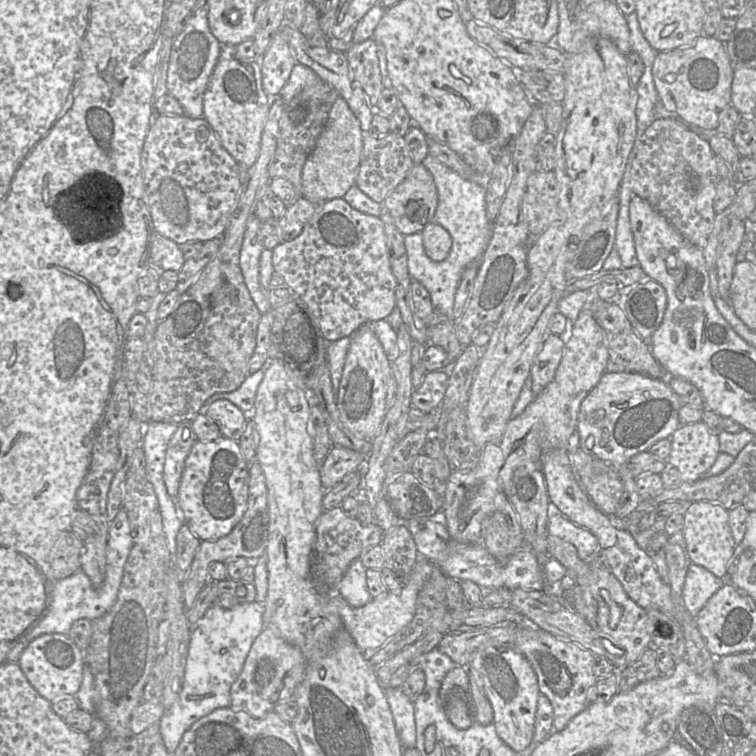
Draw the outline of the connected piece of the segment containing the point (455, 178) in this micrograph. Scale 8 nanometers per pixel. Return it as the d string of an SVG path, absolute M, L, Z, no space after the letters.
M430 154L422 164L433 176L438 192L438 205L432 222L443 226L452 237L452 247L443 261L431 260L424 248L422 232L404 237L408 256L408 270L412 280L419 281L428 290L434 308L453 318L455 294L465 269L474 261L481 261L492 237L492 223L486 212L485 183L462 178Z

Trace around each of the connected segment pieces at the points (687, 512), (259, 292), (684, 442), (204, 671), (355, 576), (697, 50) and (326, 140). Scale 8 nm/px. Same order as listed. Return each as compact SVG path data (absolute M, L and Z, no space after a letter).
M697 501L684 503L682 532L692 563L703 566L718 578L727 573L727 565L737 546L729 526L729 510L718 503Z
M254 214L249 216L240 250L239 265L250 296L263 315L271 309L269 297L259 280L260 257L264 239L275 228L275 221L264 222Z
M702 421L680 425L670 440L667 464L679 471L682 482L702 478L720 453L718 436L712 434Z
M256 601L239 604L234 610L227 610L214 604L192 628L182 690L173 705L165 711L159 721L159 732L170 755L179 746L184 733L196 721L216 709L230 707L231 687L243 669L253 642L263 631L264 612L264 604L257 603Z
M361 558L355 559L335 589L335 593L352 607L362 607L372 599L367 586L366 570Z
M704 34L691 45L658 52L652 67L658 100L665 109L676 113L686 123L707 131L716 130L720 112L731 104L733 74L734 68L725 44Z
M339 97L334 102L326 125L302 169L301 197L321 205L335 198L343 198L355 185L363 149L364 132L347 102Z

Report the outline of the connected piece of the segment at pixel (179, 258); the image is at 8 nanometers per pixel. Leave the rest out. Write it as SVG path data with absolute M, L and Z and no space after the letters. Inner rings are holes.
M152 234L146 269L153 269L158 275L166 270L178 272L185 261L177 243L161 234Z

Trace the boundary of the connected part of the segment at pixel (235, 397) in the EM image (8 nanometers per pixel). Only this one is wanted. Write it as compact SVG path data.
M268 358L265 364L257 372L248 374L240 387L236 390L232 392L216 393L210 396L201 407L199 413L205 414L209 405L220 399L229 400L243 412L254 409L256 392L269 366L270 359Z

